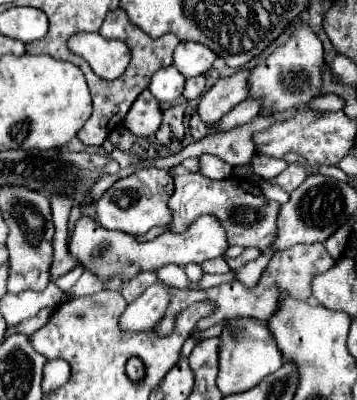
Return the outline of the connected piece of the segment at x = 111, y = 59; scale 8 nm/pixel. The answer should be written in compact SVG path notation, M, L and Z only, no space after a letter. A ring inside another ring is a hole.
M97 32L75 34L67 40L67 46L77 56L81 56L91 66L91 70L103 80L119 78L131 60L129 48L125 42L105 40Z

